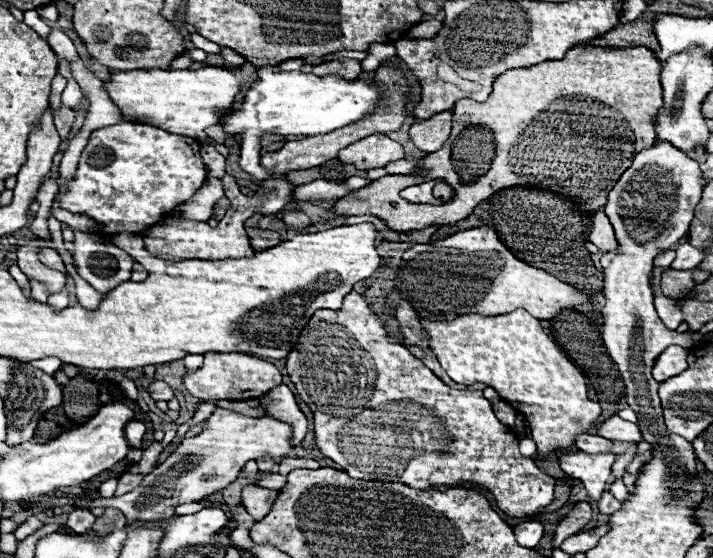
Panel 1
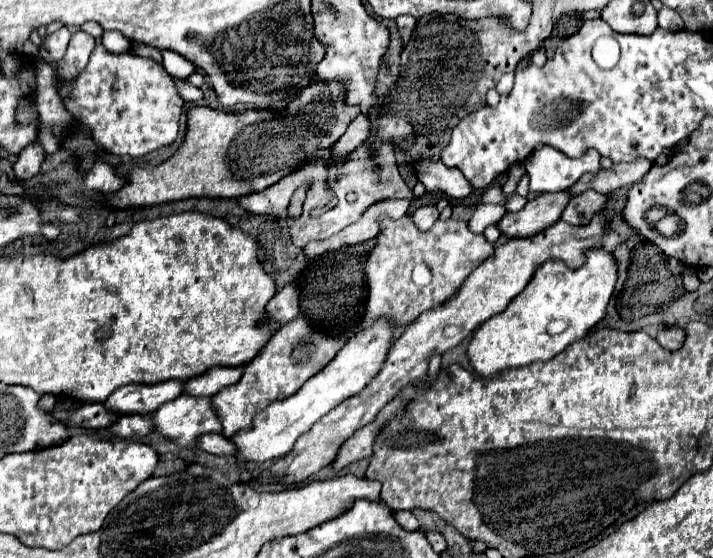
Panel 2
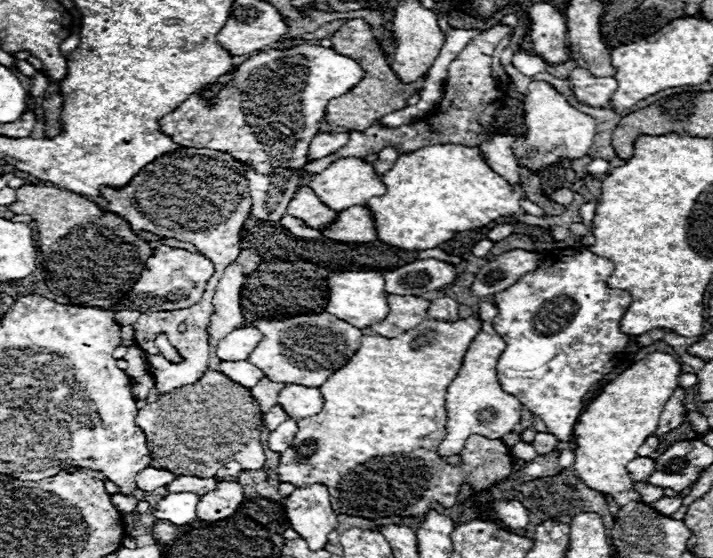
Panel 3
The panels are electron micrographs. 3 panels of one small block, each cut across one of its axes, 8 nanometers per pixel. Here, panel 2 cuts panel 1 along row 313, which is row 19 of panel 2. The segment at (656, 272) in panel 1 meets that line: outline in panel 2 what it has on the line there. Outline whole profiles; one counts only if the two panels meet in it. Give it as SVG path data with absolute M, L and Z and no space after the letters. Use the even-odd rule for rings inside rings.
M662 8L658 12L658 26L664 28L664 30L682 30L684 22L682 22L682 18L674 10Z

